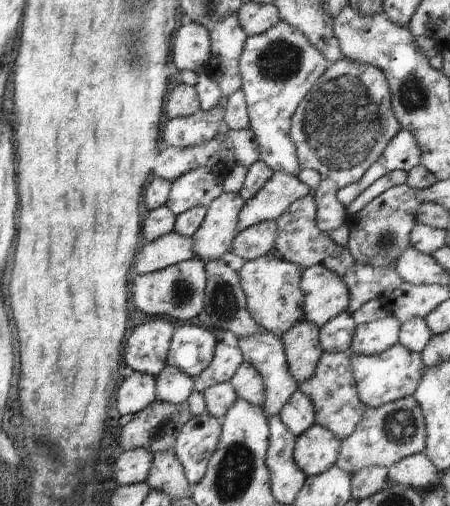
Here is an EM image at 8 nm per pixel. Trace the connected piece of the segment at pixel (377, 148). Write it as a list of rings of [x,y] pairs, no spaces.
[[[345,58],[334,61],[317,79],[293,114],[289,137],[301,169],[315,169],[320,175],[314,200],[317,227],[321,231],[333,231],[346,223],[349,213],[336,198],[337,192],[357,183],[401,130],[391,107],[391,90],[381,69]]]

